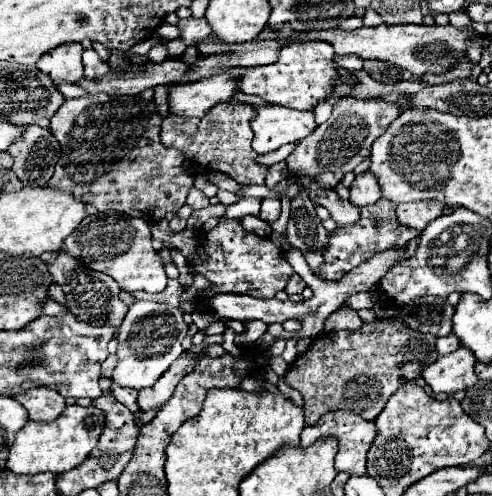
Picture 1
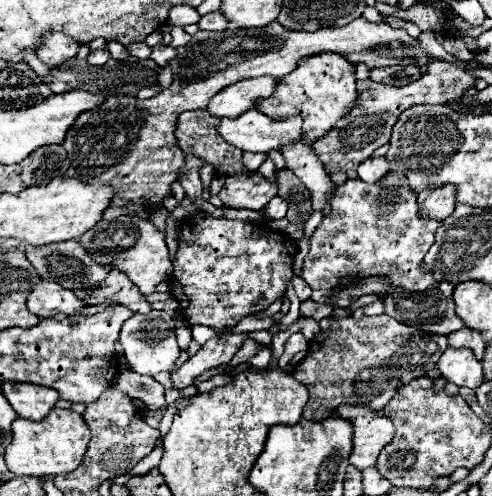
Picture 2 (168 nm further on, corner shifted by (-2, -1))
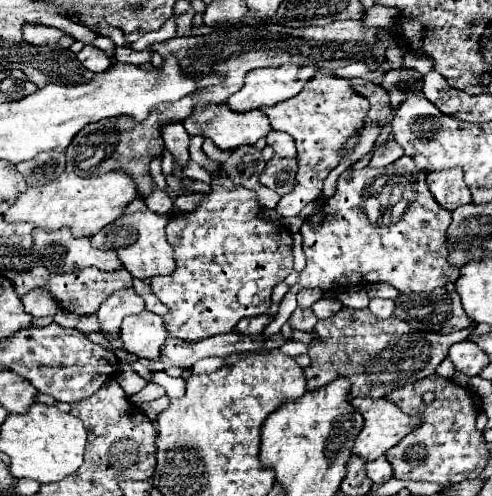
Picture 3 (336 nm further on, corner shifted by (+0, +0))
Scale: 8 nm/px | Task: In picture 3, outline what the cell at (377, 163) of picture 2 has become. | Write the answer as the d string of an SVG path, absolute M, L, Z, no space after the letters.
M394 138L384 140L382 144L376 144L372 150L372 162L370 168L380 168L380 166L388 166L394 160L398 160L400 156L404 156L402 146L398 146L398 142L394 142Z

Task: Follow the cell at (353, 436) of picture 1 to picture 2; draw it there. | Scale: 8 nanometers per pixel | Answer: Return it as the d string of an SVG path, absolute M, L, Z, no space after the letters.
M340 405L334 413L336 417L350 421L354 427L352 455L348 459L350 465L360 471L366 467L374 467L382 447L394 437L392 421L382 413L370 411L368 407Z

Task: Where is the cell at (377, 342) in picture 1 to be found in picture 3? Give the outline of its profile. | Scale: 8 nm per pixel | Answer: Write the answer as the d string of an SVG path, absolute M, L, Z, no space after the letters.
M342 308L336 316L328 320L318 320L316 334L320 340L310 344L308 356L312 358L312 366L306 368L308 390L316 390L326 386L336 378L348 378L352 382L350 396L388 396L392 390L402 388L410 382L418 382L430 374L434 374L436 366L448 356L448 348L456 342L468 340L472 334L470 328L452 332L452 334L436 334L436 332L408 332L402 318L364 318L362 310Z

